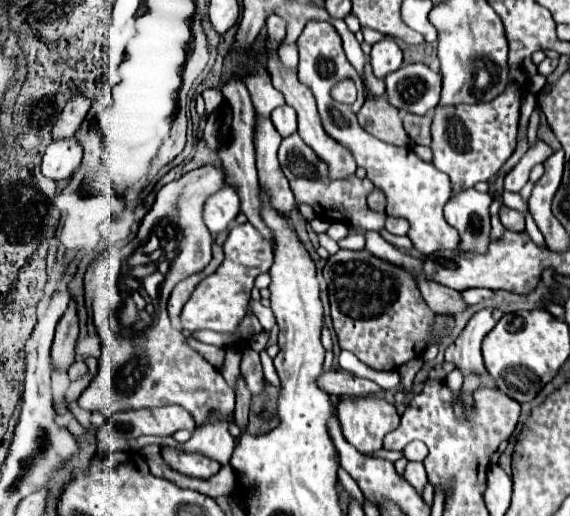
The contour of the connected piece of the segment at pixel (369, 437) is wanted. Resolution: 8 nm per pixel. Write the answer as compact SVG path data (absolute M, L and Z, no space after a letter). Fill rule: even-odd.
M356 396L356 398L342 398L336 406L336 414L344 432L344 438L354 444L354 448L362 454L374 452L382 448L382 438L396 430L400 424L400 414L396 412L396 406L386 402L378 396Z

